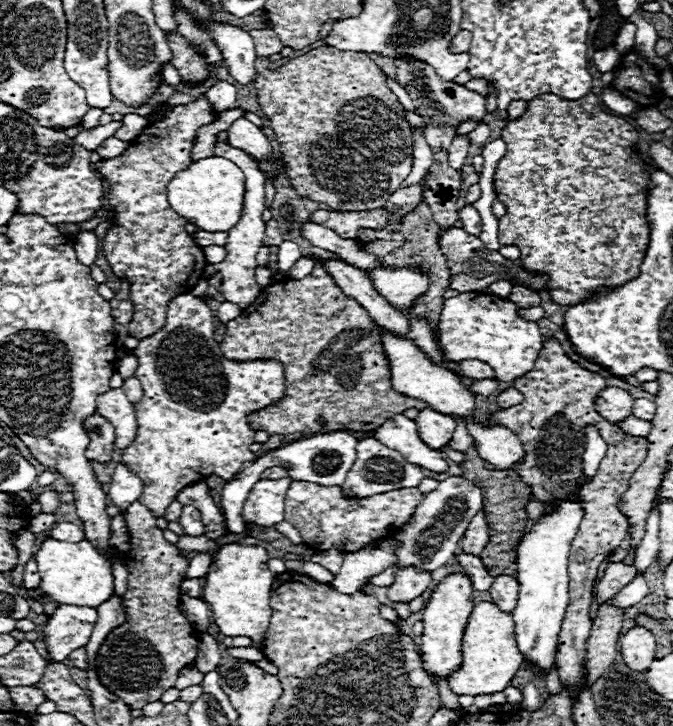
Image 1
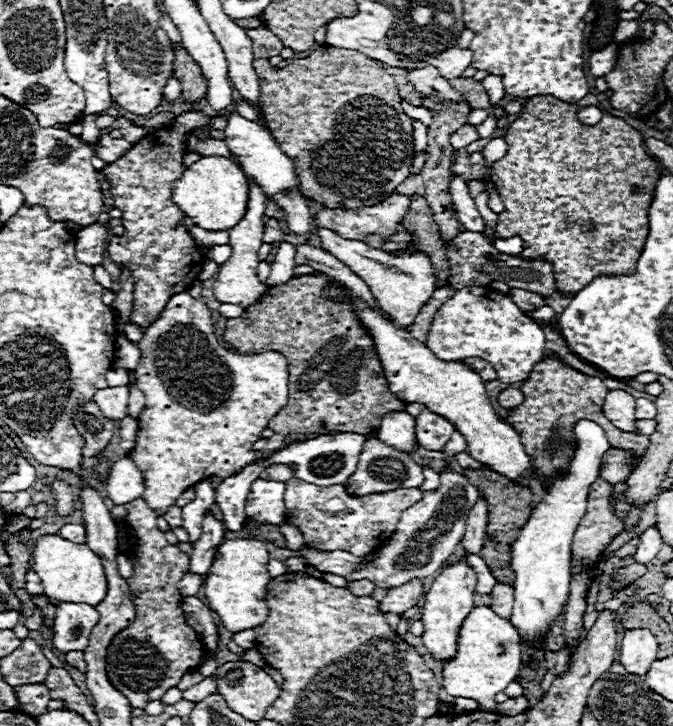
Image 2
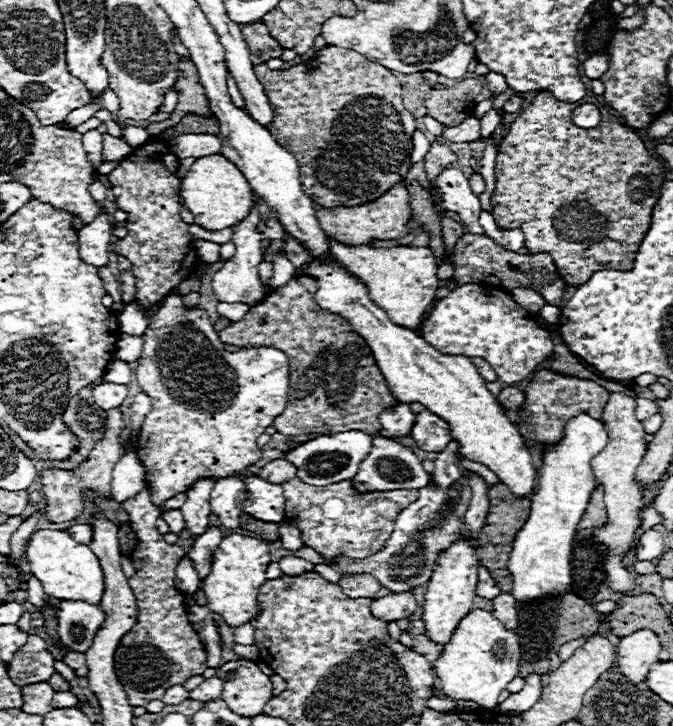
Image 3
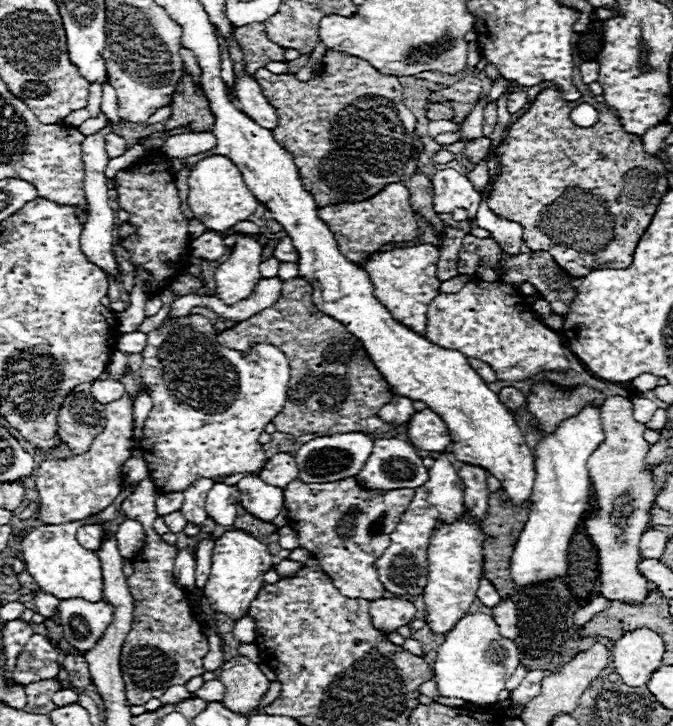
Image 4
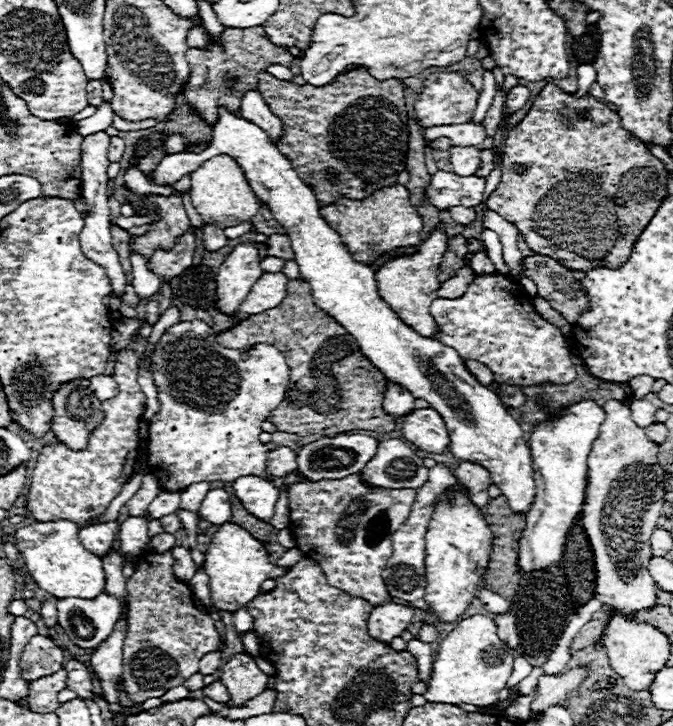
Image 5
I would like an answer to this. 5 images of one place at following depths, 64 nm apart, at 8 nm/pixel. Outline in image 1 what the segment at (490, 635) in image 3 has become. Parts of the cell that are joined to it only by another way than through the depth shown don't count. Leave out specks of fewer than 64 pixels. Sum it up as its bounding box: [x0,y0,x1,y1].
[446,602,522,696]

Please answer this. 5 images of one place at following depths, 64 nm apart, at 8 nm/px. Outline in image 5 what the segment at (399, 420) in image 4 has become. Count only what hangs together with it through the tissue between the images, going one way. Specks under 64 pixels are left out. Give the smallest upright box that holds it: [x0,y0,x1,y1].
[382,382,414,418]

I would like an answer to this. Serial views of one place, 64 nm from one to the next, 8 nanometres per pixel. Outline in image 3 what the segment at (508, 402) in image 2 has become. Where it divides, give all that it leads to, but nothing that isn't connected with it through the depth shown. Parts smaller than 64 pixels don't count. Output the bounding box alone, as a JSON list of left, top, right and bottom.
[496,386,524,410]

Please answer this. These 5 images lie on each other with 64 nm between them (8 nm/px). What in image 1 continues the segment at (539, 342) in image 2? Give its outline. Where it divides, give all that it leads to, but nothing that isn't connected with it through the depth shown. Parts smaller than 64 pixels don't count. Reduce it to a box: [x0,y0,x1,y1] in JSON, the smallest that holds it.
[440,292,544,382]

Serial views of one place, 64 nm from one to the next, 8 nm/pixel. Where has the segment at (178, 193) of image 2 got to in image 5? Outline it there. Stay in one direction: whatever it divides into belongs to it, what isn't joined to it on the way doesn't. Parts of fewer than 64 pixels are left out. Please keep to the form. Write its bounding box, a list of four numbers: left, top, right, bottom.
[190,154,262,228]

